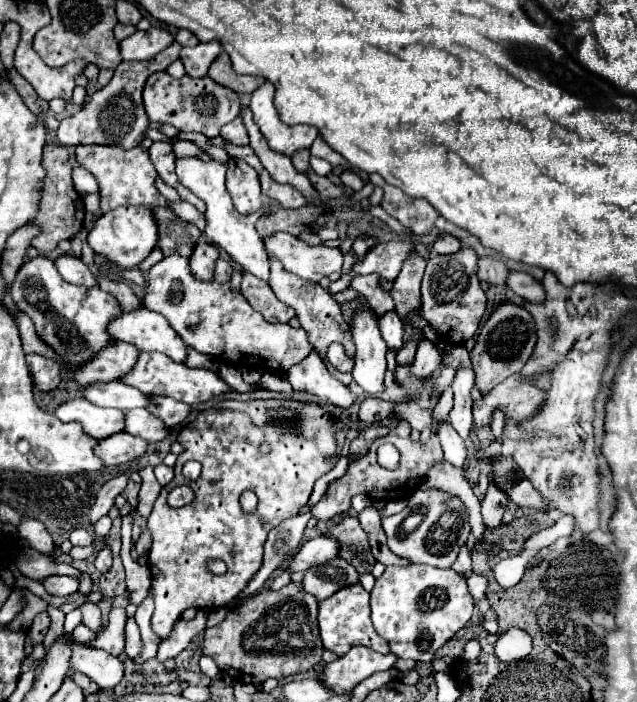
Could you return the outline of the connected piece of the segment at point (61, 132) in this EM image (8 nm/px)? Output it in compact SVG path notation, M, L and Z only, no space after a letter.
M173 42L169 48L159 52L155 58L141 60L141 62L121 62L115 68L113 80L93 92L81 110L69 118L63 118L57 130L57 142L63 146L79 146L79 144L105 144L105 146L121 146L121 148L133 148L139 146L145 138L145 132L149 128L149 118L143 108L143 86L145 80L159 70L165 70L173 60L179 58L181 44Z

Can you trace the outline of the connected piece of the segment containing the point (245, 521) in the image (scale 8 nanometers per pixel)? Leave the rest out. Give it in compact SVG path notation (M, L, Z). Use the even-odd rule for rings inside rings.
M253 400L249 402L245 412L231 412L231 410L205 410L197 416L197 420L183 428L179 434L179 442L185 446L185 452L179 454L177 464L175 464L175 478L163 486L159 498L155 500L153 512L147 518L149 520L149 530L151 530L151 550L149 550L149 570L153 576L153 600L155 600L155 612L151 618L151 626L157 632L157 636L167 638L173 624L179 620L181 612L187 608L203 608L203 610L217 610L225 604L229 604L231 600L235 600L235 596L247 586L249 578L253 578L253 574L261 568L261 550L265 544L265 538L269 534L269 526L277 526L281 524L285 518L297 516L299 510L307 504L311 492L313 492L313 484L327 474L335 464L337 464L337 454L335 454L335 420L331 416L327 416L323 406L315 406L315 404L305 404L305 406L293 406L289 410L275 410L275 412L283 412L283 414L293 414L291 418L285 420L277 420L273 426L275 428L267 428L263 426L263 414L257 410L257 402ZM261 442L269 442L271 444L271 452L269 454L261 454L259 452L259 444ZM189 460L197 460L201 462L203 470L201 476L191 482L181 474L181 468L185 462ZM179 484L187 484L193 488L195 492L195 500L183 508L171 508L167 504L167 494L169 490L173 490ZM245 490L253 490L259 498L255 512L243 512L241 504L239 504L239 496ZM261 518L267 520L267 524L261 524ZM211 558L219 558L227 564L227 572L223 576L213 576L207 570L207 560Z

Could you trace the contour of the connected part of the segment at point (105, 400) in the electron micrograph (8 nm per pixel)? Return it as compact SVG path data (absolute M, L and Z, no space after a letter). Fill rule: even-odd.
M105 382L105 384L91 384L83 390L83 398L89 402L103 406L103 408L119 408L119 410L131 410L131 408L147 408L149 398L141 390L127 386L125 382Z

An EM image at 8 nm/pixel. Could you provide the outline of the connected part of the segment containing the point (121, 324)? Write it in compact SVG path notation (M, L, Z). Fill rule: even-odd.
M145 306L115 318L109 324L109 334L137 346L141 352L163 352L175 362L187 360L187 346L181 342L179 334L161 314L153 314L153 310L147 310Z

